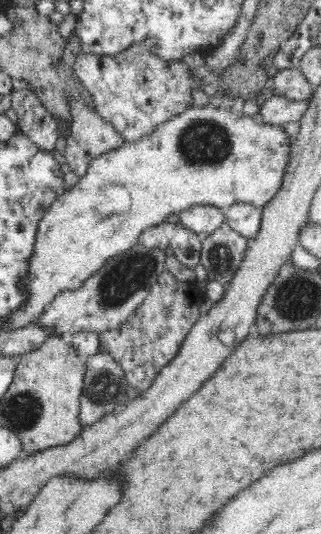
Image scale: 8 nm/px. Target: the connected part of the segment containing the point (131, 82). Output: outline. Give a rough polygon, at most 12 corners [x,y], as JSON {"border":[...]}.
{"border":[[141,43],[70,67],[129,141],[193,104],[183,60]]}

